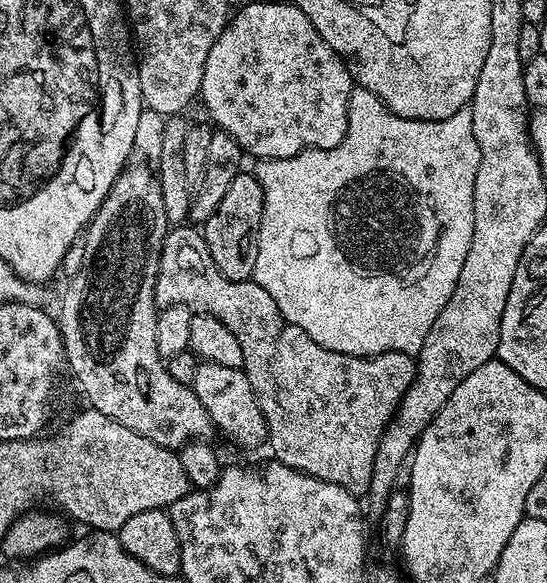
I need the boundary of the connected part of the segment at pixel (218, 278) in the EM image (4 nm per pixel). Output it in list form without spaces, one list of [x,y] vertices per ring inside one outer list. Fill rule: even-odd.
[[[194,227],[186,228],[171,228],[162,244],[158,274],[156,275],[156,287],[154,288],[155,306],[159,310],[163,310],[173,305],[187,305],[193,314],[203,313],[204,315],[212,315],[216,319],[220,319],[220,323],[224,323],[224,327],[228,327],[228,331],[232,331],[232,335],[236,335],[236,339],[240,343],[240,351],[242,352],[242,369],[248,375],[248,383],[252,383],[252,391],[260,403],[260,411],[266,420],[268,449],[274,452],[271,453],[273,460],[284,463],[301,473],[312,475],[316,479],[324,479],[328,483],[336,483],[348,490],[349,493],[355,495],[365,494],[370,487],[372,463],[376,459],[376,447],[380,443],[382,433],[386,430],[386,426],[390,424],[394,414],[397,413],[398,404],[401,403],[402,397],[408,391],[408,387],[414,382],[415,358],[408,353],[378,353],[374,357],[357,357],[356,355],[341,353],[340,351],[328,351],[324,347],[320,347],[320,343],[316,343],[316,339],[312,339],[307,333],[300,331],[300,327],[288,323],[288,319],[284,319],[284,315],[280,315],[280,307],[276,307],[276,299],[272,299],[272,295],[268,295],[268,291],[264,291],[264,287],[260,287],[253,279],[249,281],[233,281],[224,276],[220,271],[220,267],[216,267],[216,263],[212,263],[212,255],[208,251],[208,243],[202,238],[201,232]]]

